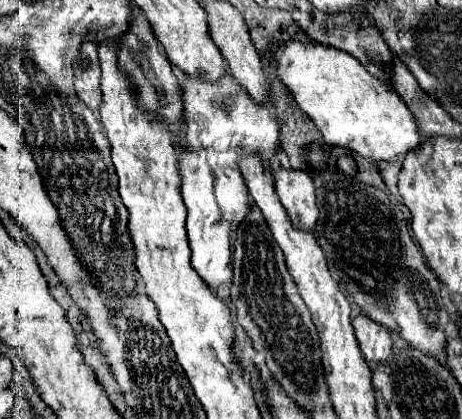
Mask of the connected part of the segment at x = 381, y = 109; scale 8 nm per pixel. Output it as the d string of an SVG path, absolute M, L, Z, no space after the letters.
M314 41L274 45L278 75L290 89L298 107L314 121L328 145L346 147L370 161L394 163L424 143L414 115L400 95L372 77L352 55Z

